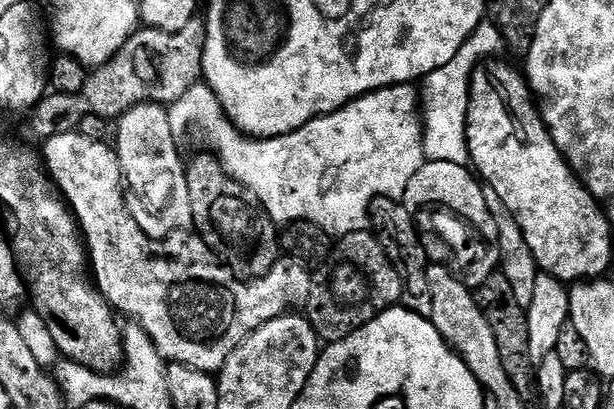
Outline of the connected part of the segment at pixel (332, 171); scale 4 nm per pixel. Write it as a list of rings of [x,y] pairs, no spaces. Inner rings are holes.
[[[207,82],[190,86],[190,90],[186,90],[186,94],[182,94],[182,98],[168,108],[168,117],[177,138],[184,138],[188,127],[197,124],[205,142],[212,147],[209,149],[220,159],[225,170],[260,199],[275,224],[287,226],[305,220],[314,222],[314,226],[322,226],[329,236],[339,238],[369,231],[370,213],[375,200],[379,196],[403,197],[406,186],[410,186],[410,178],[422,170],[426,162],[422,96],[414,89],[412,84],[396,84],[392,88],[360,96],[337,112],[315,116],[298,130],[285,136],[272,136],[269,140],[245,136],[237,130],[225,116],[222,102],[218,102]]]

